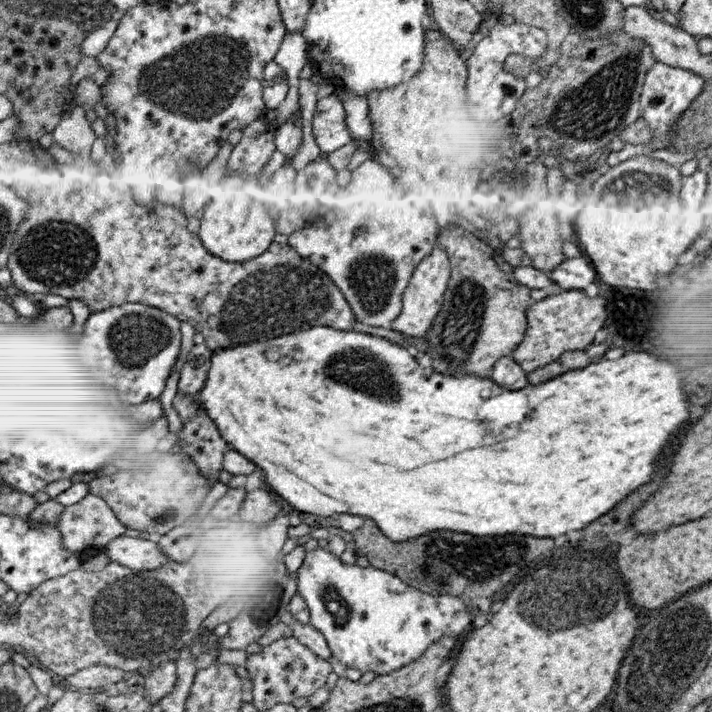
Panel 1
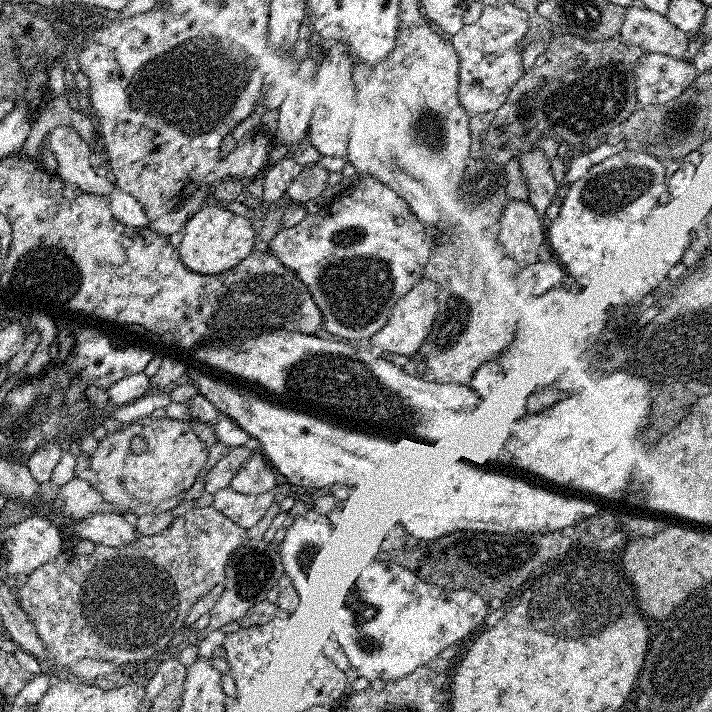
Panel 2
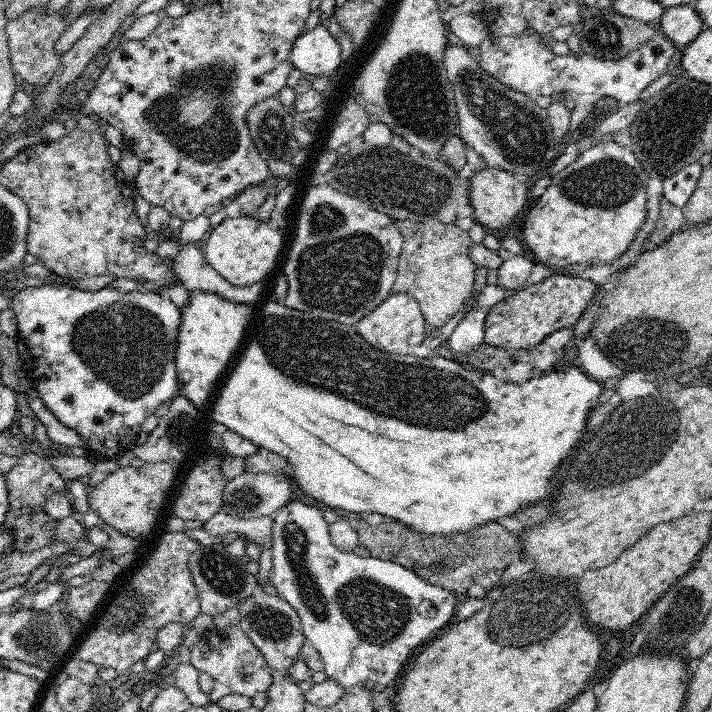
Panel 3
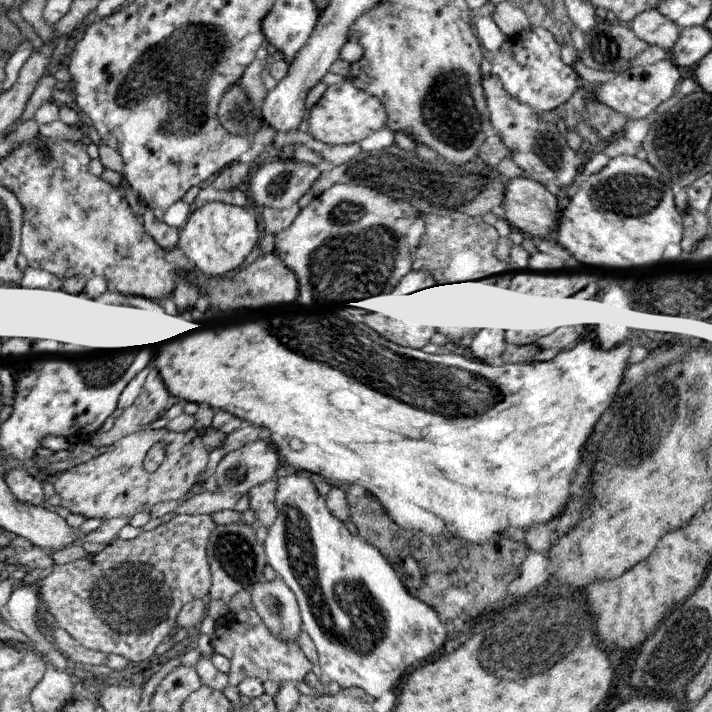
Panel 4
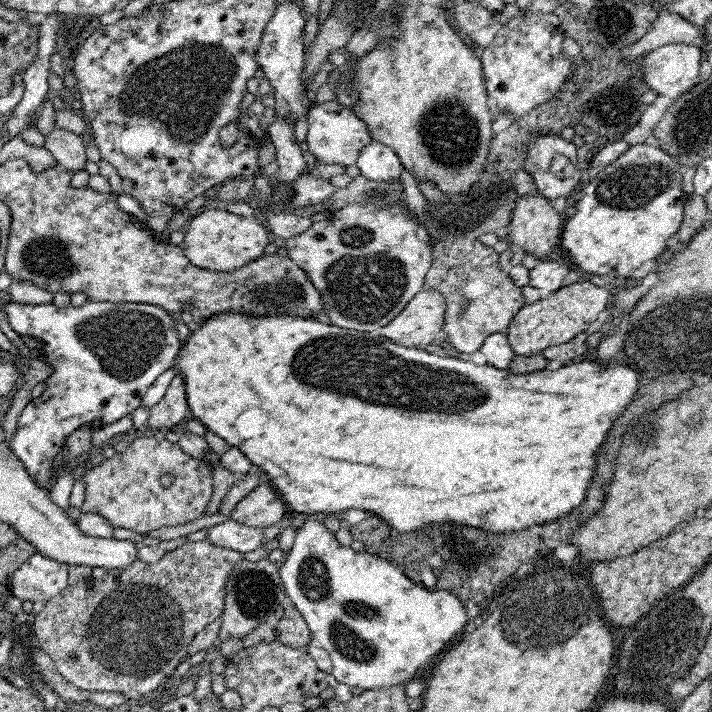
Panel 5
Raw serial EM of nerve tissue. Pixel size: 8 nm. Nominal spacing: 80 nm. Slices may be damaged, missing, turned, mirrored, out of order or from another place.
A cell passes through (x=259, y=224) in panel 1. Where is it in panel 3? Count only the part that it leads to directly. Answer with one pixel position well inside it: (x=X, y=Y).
(x=242, y=250)

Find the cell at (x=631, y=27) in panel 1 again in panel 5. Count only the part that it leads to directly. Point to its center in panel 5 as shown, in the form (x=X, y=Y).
(x=670, y=29)

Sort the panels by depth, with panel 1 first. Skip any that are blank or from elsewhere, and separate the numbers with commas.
1, 2, 5, 4, 3

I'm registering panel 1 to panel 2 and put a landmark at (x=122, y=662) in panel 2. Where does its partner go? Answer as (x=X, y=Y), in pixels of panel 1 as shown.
(x=130, y=673)

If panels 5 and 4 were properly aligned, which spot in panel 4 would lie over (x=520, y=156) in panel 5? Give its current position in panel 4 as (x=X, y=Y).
(x=519, y=151)

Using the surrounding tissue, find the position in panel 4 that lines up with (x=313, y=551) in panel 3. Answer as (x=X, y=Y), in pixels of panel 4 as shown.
(x=312, y=525)

